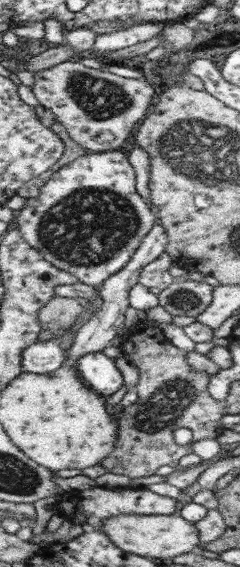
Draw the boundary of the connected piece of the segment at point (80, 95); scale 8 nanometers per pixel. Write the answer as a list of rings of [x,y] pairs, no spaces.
[[[72,60],[57,64],[48,70],[34,74],[35,83],[33,92],[39,100],[39,104],[49,108],[56,116],[56,120],[62,123],[70,136],[90,152],[106,152],[117,150],[130,138],[136,124],[148,114],[148,108],[152,106],[152,94],[156,96],[156,90],[146,80],[134,80],[134,78],[122,78],[118,74],[110,73],[104,68],[88,68],[79,60]]]

